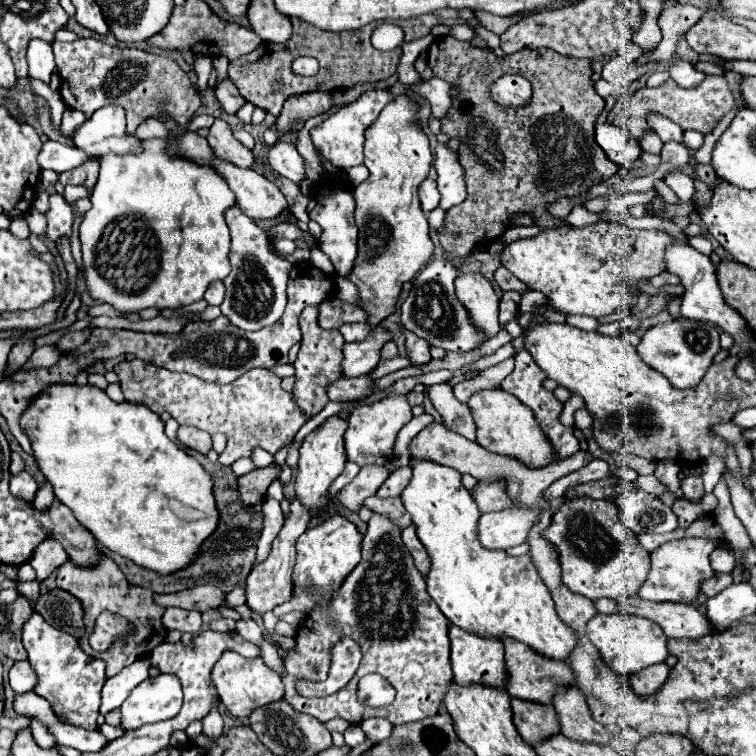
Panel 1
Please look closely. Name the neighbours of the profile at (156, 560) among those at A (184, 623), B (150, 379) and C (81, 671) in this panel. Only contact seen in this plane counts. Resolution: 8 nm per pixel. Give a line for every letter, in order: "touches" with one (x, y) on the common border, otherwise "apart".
A: apart
B: touches (144, 405)
C: apart

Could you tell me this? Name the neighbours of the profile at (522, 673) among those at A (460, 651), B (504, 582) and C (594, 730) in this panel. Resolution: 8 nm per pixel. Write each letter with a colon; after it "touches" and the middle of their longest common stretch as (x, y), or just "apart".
A: touches (504, 662)
B: touches (531, 648)
C: touches (557, 688)

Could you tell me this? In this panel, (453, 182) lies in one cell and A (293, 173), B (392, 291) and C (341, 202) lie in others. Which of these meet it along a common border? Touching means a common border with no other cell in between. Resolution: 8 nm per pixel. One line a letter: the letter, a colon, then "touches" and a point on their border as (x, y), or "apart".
A: apart
B: touches (433, 159)
C: apart

